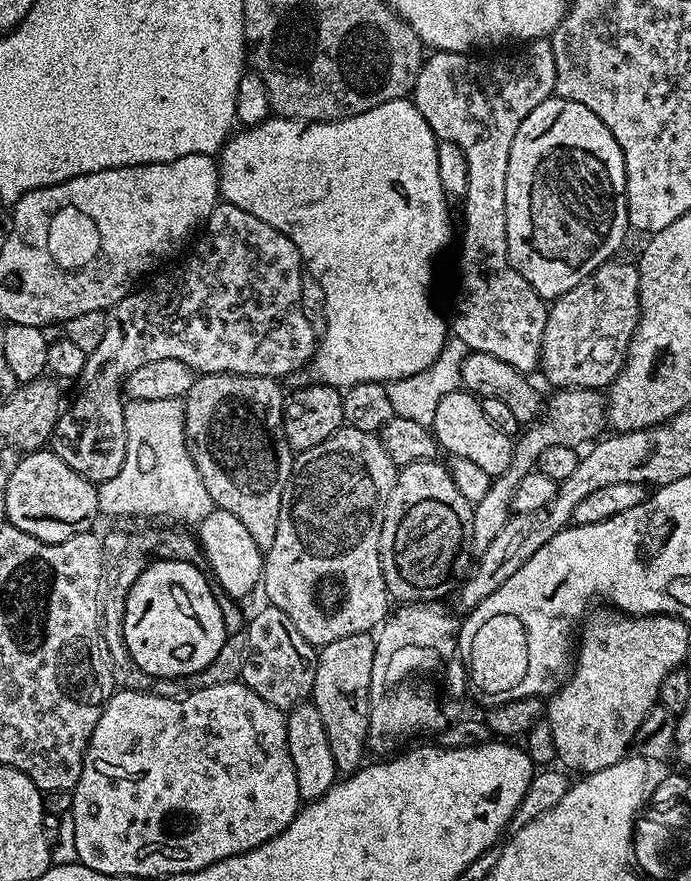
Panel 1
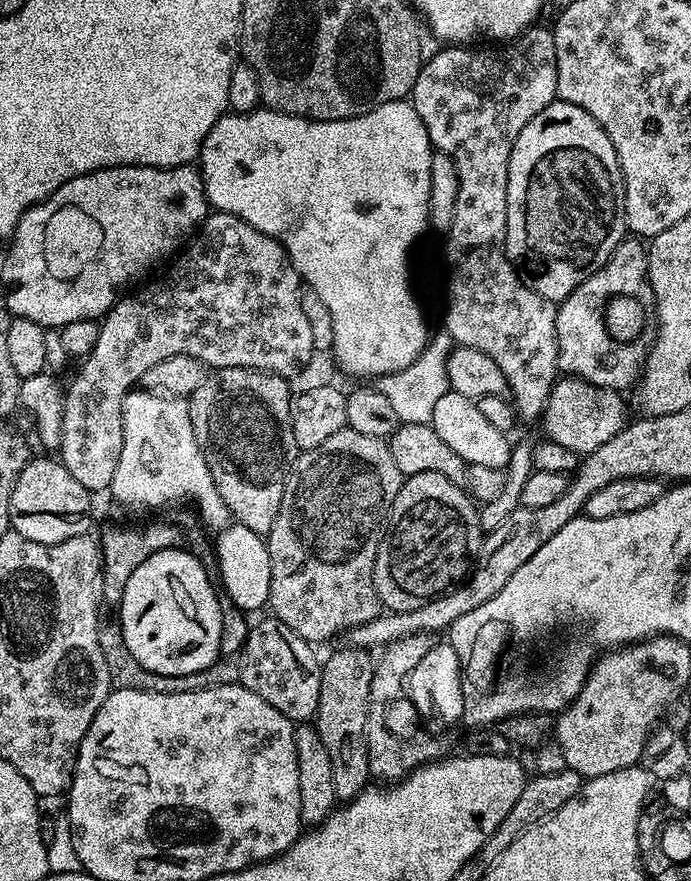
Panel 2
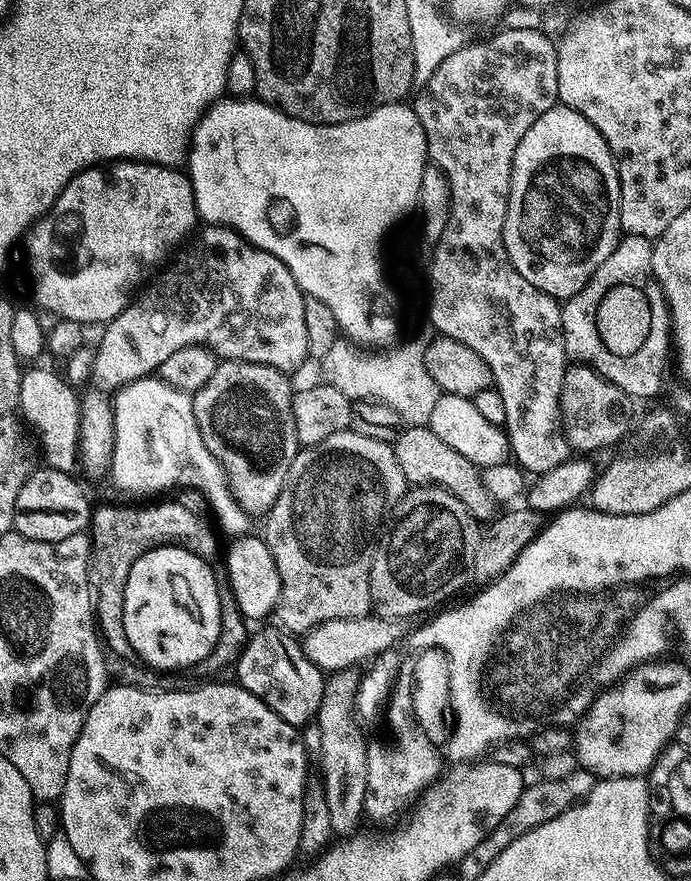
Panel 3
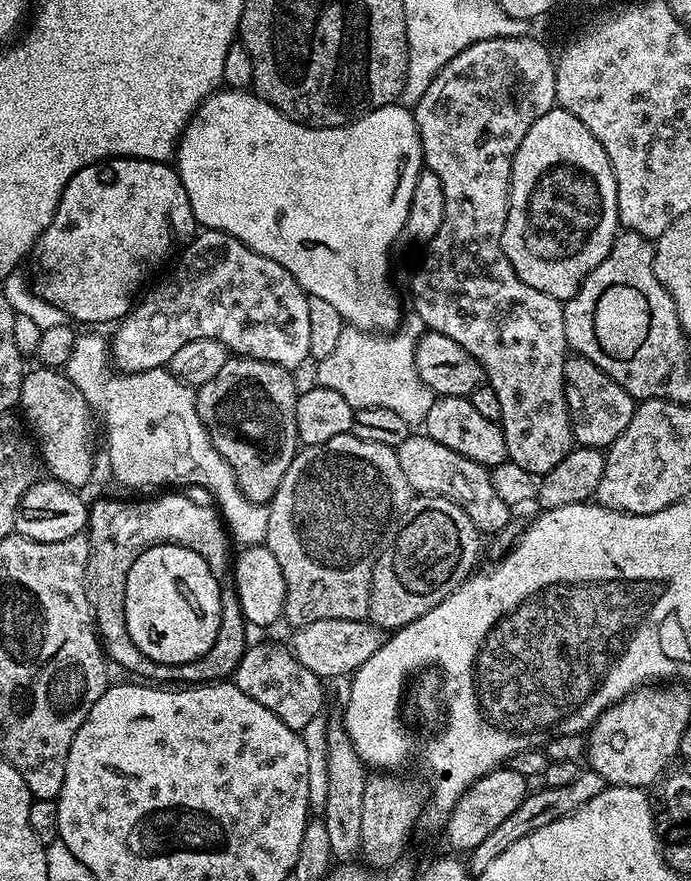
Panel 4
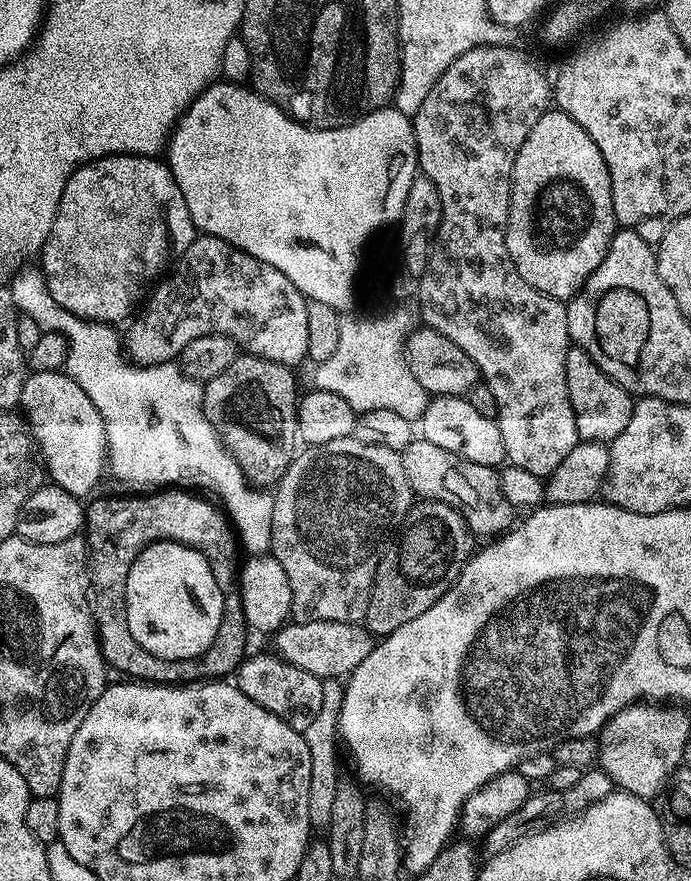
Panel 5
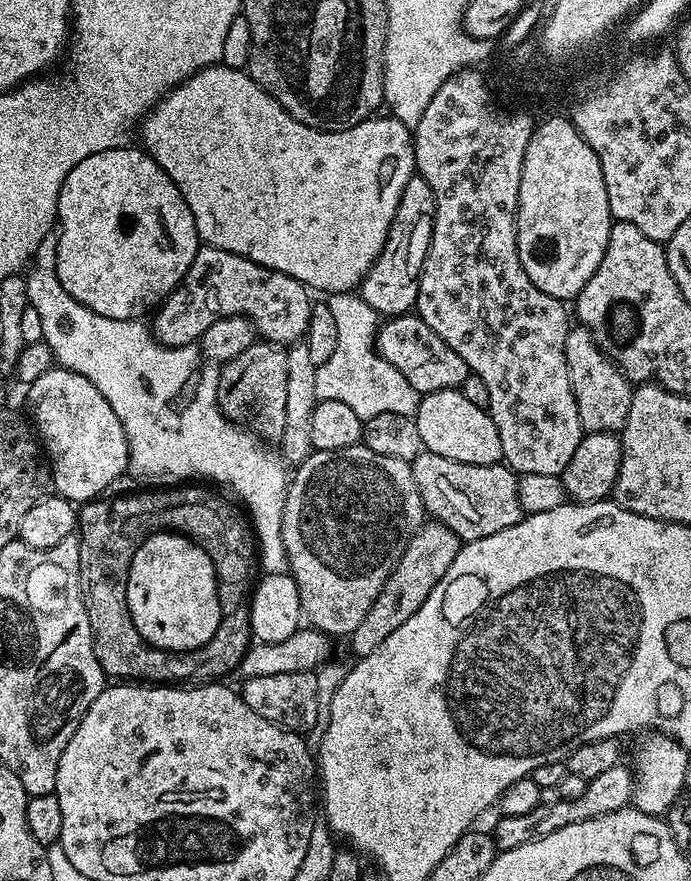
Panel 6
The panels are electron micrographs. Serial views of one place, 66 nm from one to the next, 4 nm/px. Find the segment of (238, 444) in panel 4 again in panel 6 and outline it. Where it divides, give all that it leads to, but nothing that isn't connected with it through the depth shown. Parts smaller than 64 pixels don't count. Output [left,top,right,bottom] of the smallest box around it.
[216,342,287,442]

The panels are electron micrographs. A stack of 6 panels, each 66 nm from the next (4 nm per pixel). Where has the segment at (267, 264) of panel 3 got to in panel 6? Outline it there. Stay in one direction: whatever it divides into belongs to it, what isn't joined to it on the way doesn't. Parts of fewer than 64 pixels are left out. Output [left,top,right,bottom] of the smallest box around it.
[150,244,314,348]

